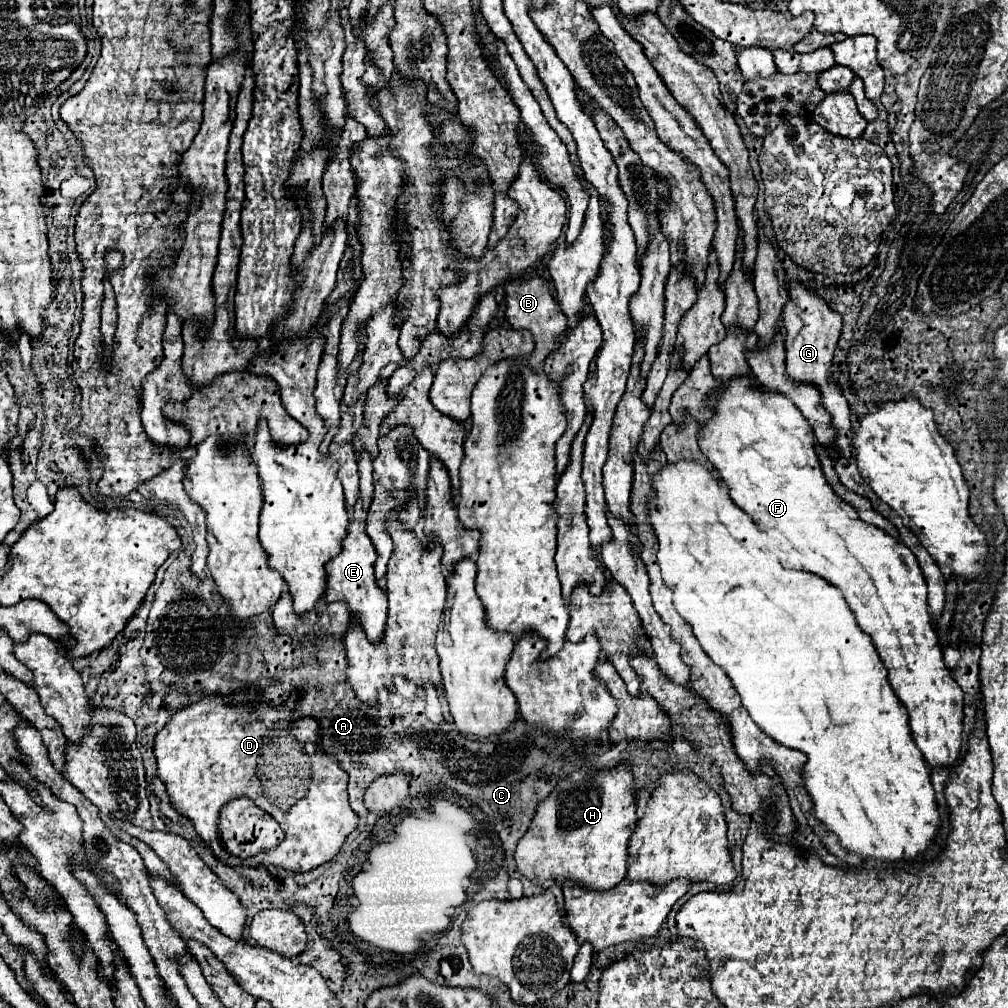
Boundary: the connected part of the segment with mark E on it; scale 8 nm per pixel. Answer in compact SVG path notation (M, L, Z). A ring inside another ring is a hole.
M366 450L360 452L358 458L358 474L360 474L360 492L358 492L358 502L354 504L354 516L352 522L348 526L348 534L342 540L342 550L338 556L334 556L330 562L326 562L326 602L346 602L352 610L352 614L360 620L362 628L366 630L368 640L376 642L378 638L382 638L384 632L384 624L386 624L386 616L388 616L388 600L386 600L386 592L378 586L376 578L374 578L374 560L376 560L376 552L374 546L370 542L370 538L366 536L366 514L368 514L368 506L372 500L372 458Z

